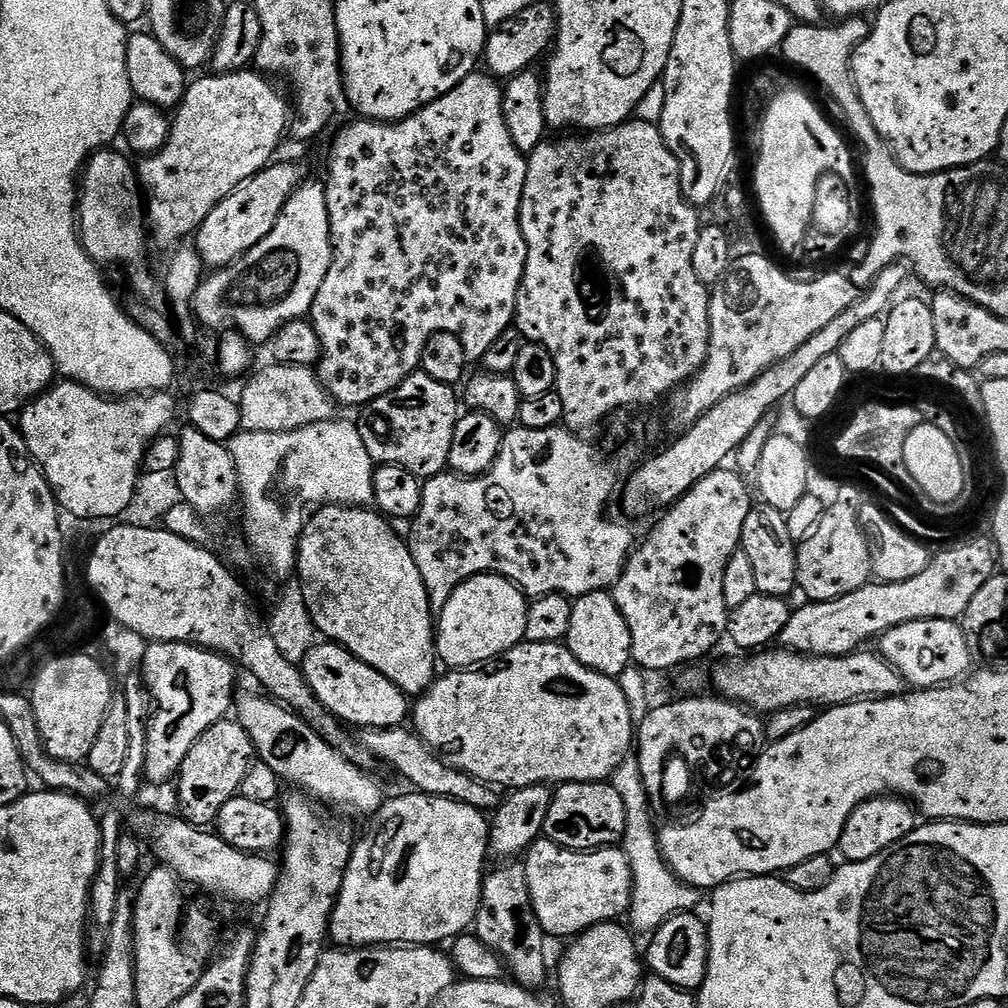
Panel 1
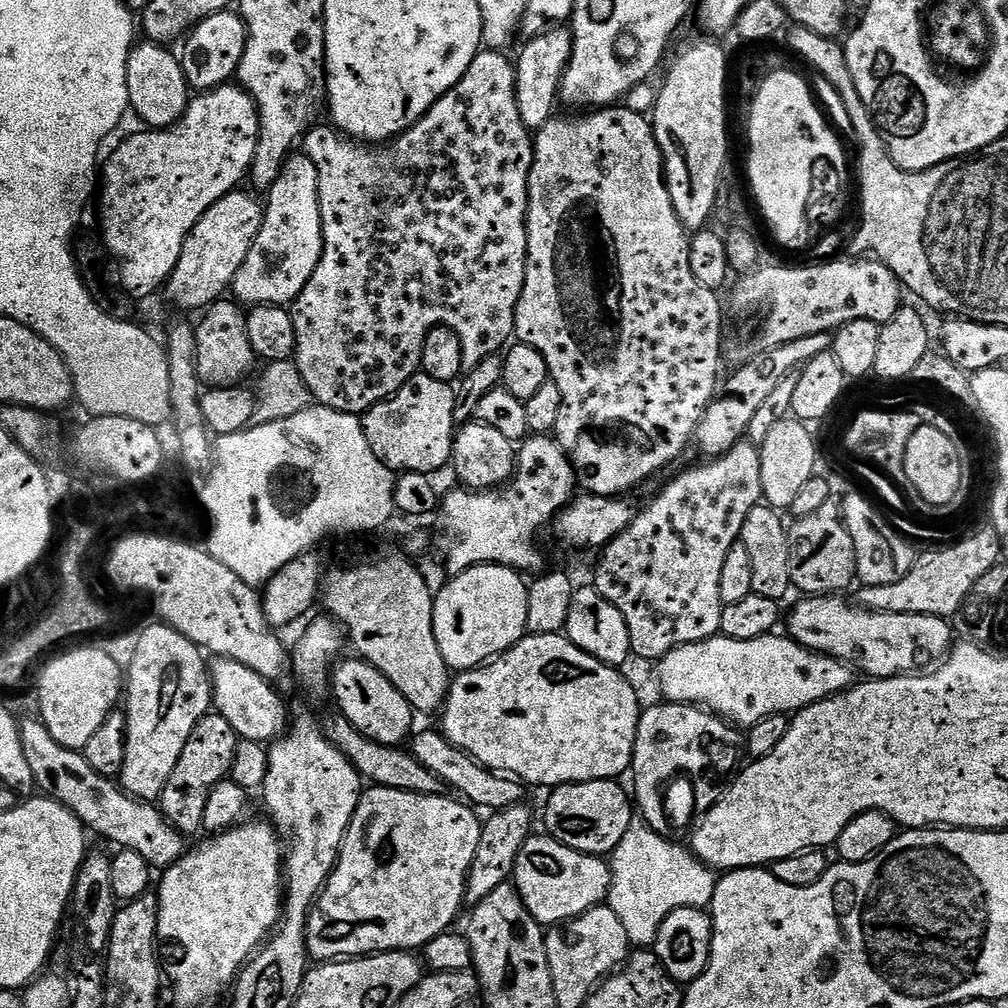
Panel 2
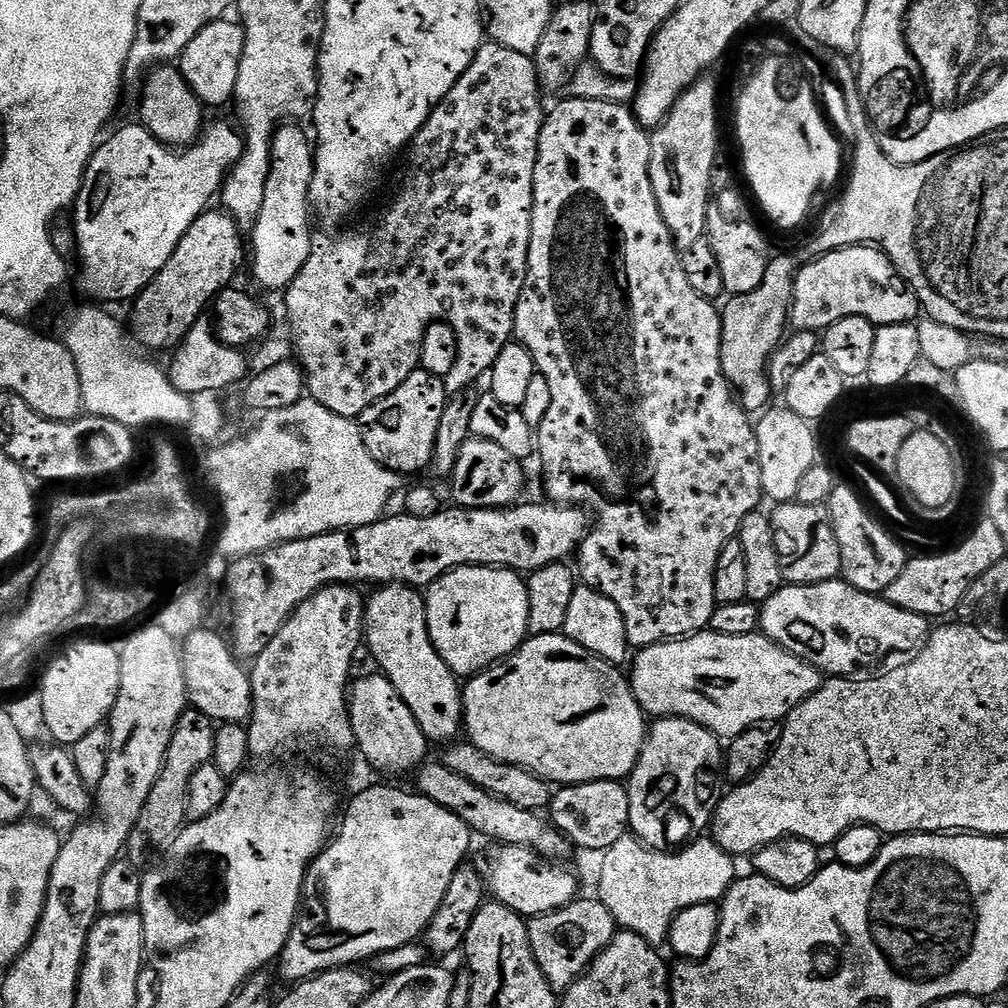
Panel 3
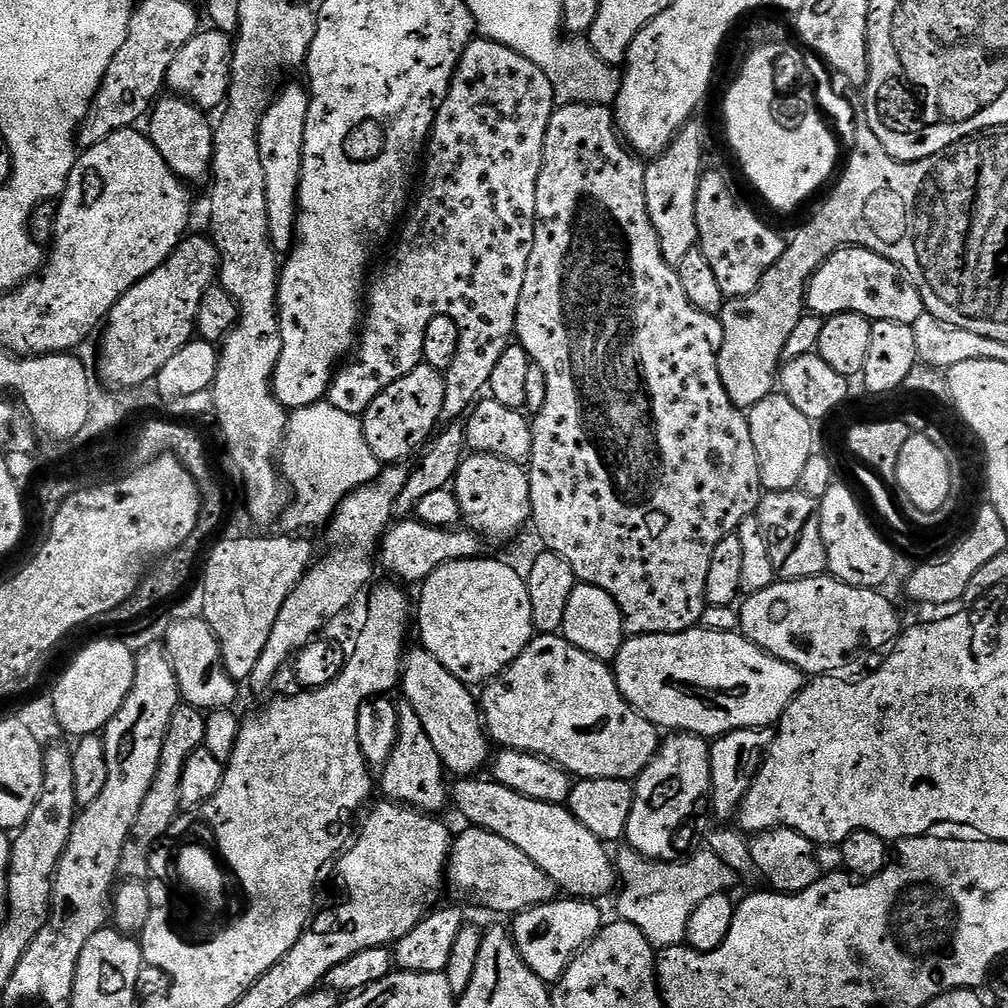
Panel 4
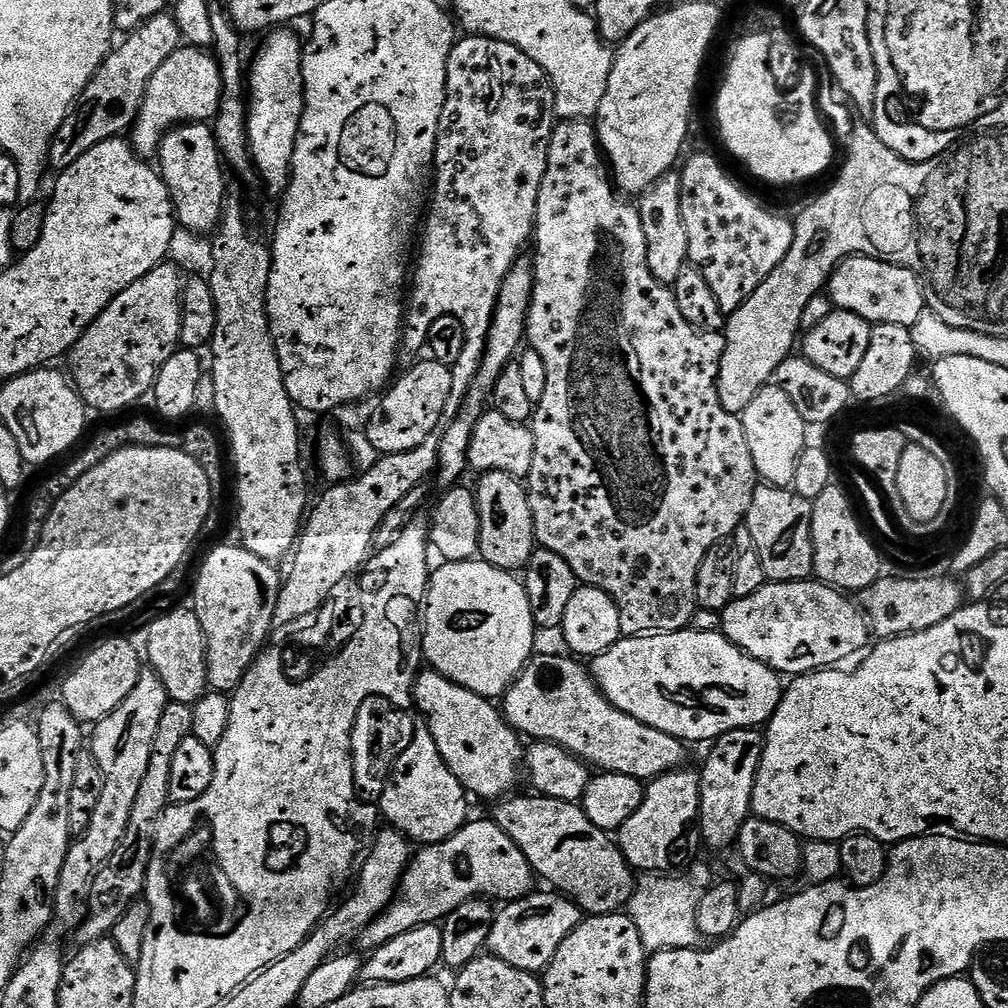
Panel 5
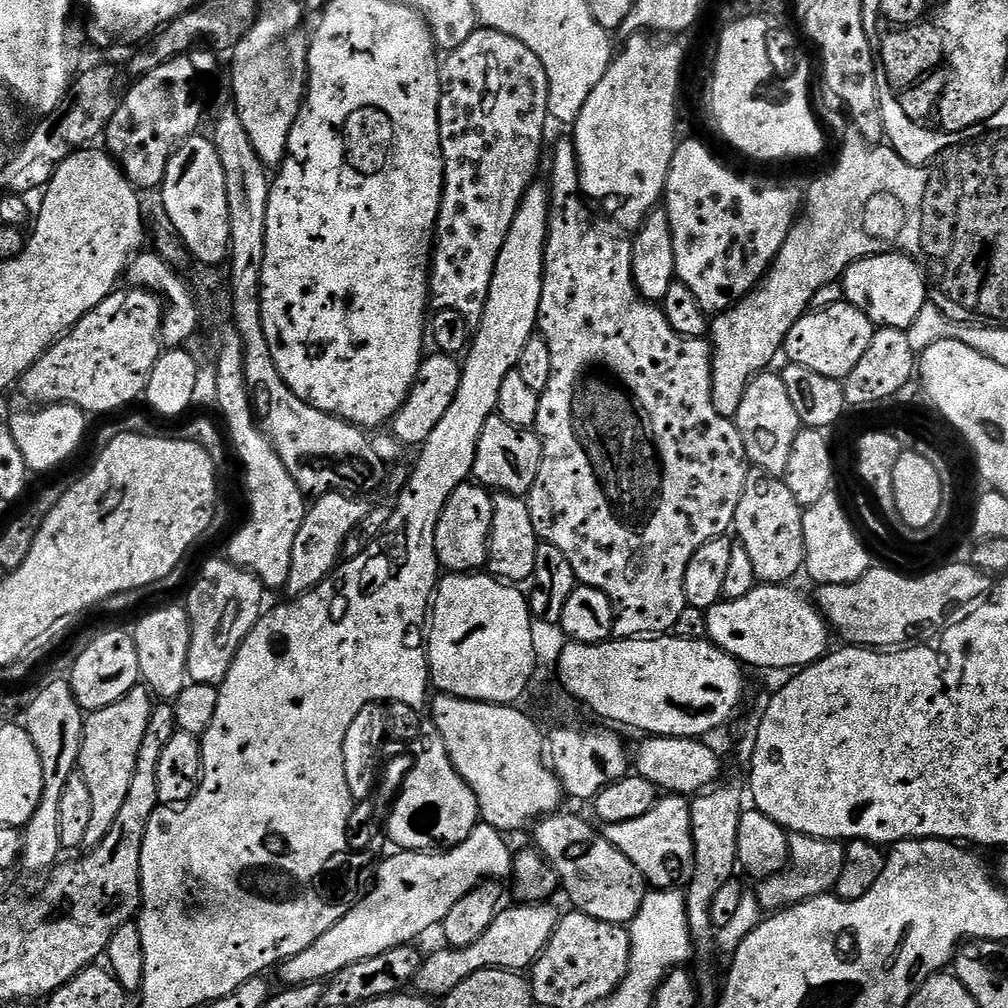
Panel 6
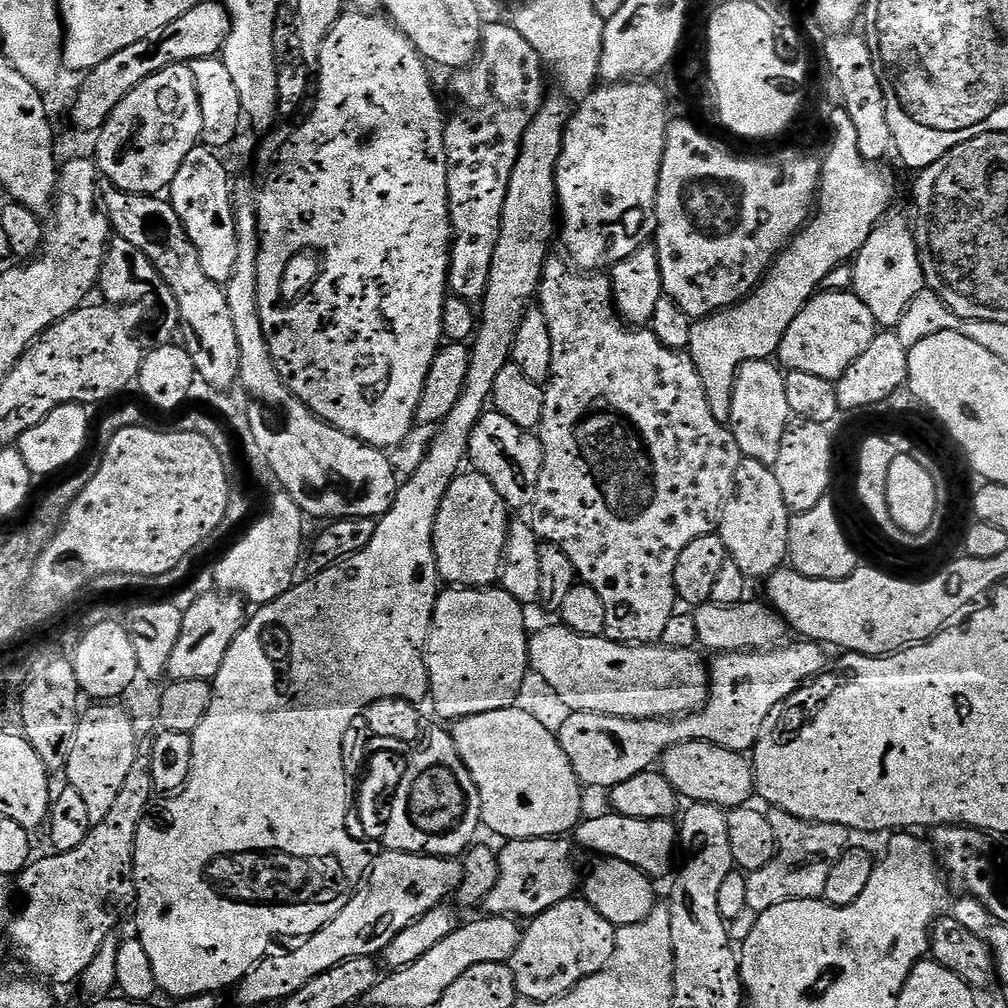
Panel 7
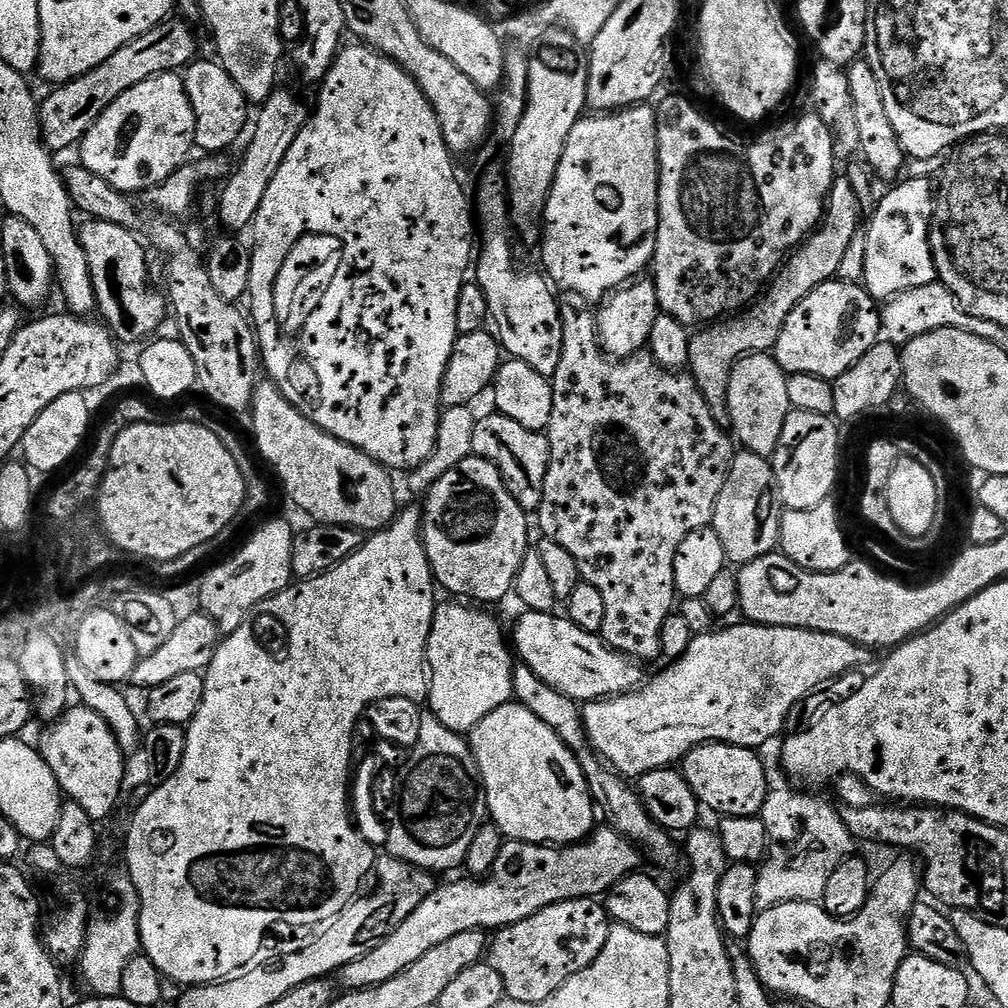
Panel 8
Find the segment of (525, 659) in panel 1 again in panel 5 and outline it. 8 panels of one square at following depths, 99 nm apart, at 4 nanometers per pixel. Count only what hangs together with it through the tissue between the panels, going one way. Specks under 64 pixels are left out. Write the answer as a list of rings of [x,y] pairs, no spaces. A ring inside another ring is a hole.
[[[533,655],[512,687],[504,693],[504,719],[521,737],[562,746],[600,772],[630,774],[645,782],[677,771],[683,765],[680,763],[684,760],[685,741],[654,730],[654,726],[646,726],[638,722],[638,718],[630,718],[630,714],[618,710],[604,697],[591,671],[585,665],[583,668],[579,659],[563,655]]]

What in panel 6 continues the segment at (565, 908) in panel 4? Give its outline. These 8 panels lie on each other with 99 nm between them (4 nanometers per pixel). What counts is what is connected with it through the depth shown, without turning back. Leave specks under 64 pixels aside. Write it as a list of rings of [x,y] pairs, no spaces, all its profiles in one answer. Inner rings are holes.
[[[520,902],[515,906],[517,908],[501,907],[496,913],[494,922],[490,922],[490,926],[487,927],[486,934],[482,934],[476,942],[470,942],[465,948],[440,946],[437,952],[432,952],[429,956],[427,953],[421,959],[420,969],[414,979],[415,991],[421,996],[443,998],[452,993],[454,986],[458,986],[466,978],[470,978],[470,974],[478,974],[478,970],[501,968],[507,972],[523,973],[525,970],[531,969],[533,962],[542,954],[542,950],[552,937],[561,913],[559,911],[556,912],[552,902]]]

